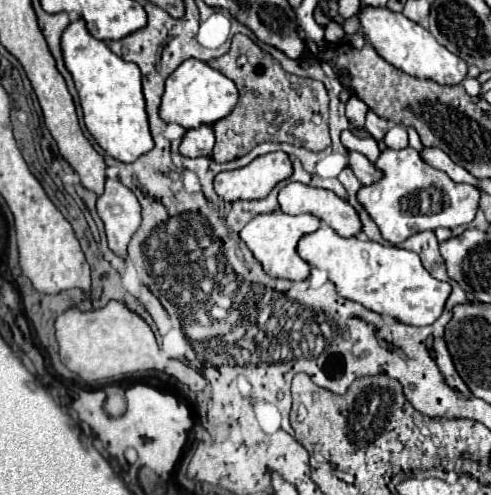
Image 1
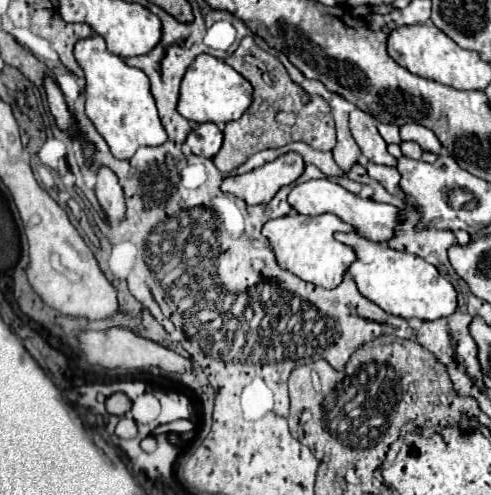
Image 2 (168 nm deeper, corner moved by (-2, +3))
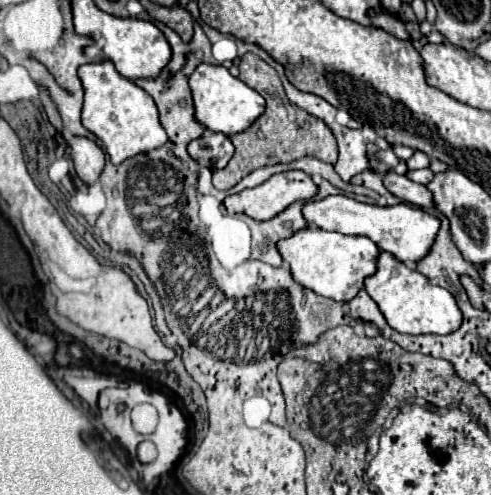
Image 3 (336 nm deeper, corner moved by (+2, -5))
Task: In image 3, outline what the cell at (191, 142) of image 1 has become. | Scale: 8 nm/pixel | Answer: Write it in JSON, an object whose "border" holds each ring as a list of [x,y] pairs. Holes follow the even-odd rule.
{"border":[[[205,130],[205,134],[201,138],[197,138],[189,144],[189,154],[199,166],[219,170],[229,164],[231,156],[235,154],[235,146],[231,144],[231,140],[225,134]]]}

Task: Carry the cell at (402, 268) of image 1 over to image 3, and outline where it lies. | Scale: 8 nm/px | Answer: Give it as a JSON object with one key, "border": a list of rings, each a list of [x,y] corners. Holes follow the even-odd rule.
{"border":[[[381,252],[377,266],[375,276],[365,280],[365,290],[379,304],[391,328],[405,334],[451,334],[461,326],[463,314],[449,290],[433,284],[427,276],[407,268],[401,260],[387,252]]]}

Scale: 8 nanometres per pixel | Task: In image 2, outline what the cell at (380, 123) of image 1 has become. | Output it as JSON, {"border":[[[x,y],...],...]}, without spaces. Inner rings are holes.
{"border":[[[377,124],[377,130],[381,134],[381,138],[387,142],[387,144],[399,144],[401,138],[399,138],[399,128],[395,128],[395,124]]]}

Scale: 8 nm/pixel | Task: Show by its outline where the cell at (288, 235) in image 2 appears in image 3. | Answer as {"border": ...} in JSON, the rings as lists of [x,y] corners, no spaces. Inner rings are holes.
{"border":[[[307,226],[295,232],[291,238],[277,244],[283,260],[291,266],[295,282],[313,290],[319,296],[347,302],[363,288],[365,278],[377,272],[379,246],[365,236],[345,236],[339,232],[327,232],[317,226]]]}

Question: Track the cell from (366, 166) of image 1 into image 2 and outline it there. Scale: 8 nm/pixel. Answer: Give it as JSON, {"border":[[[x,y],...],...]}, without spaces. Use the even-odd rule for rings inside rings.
{"border":[[[369,162],[367,166],[367,174],[377,180],[379,184],[383,184],[383,188],[389,192],[389,194],[401,194],[399,192],[399,172],[393,168],[393,166],[377,166],[373,162]]]}

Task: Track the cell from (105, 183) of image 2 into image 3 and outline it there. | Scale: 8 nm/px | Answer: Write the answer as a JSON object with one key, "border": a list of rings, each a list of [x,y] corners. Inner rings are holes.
{"border":[[[71,136],[67,140],[67,146],[69,146],[69,156],[75,164],[79,178],[85,184],[95,182],[105,164],[103,150],[91,138],[83,138],[83,136]]]}

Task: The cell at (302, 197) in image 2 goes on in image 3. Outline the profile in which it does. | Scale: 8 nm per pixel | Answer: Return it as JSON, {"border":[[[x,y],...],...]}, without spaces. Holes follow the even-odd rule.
{"border":[[[327,196],[325,200],[311,200],[303,208],[303,216],[309,224],[315,224],[323,230],[331,230],[339,234],[353,234],[353,236],[367,236],[375,244],[379,244],[381,250],[393,254],[405,264],[415,264],[423,256],[427,256],[441,226],[441,220],[437,216],[431,216],[425,210],[409,206],[409,204],[381,208],[375,204],[357,202],[347,196]]]}

